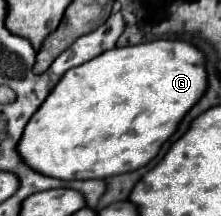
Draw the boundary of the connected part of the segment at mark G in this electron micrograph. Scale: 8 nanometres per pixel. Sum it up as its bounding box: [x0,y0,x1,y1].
[17,40,205,180]

